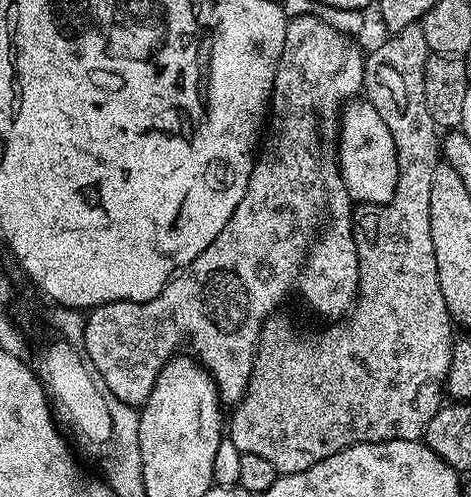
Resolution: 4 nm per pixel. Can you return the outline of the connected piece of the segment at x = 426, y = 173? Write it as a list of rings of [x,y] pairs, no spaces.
[[[421,23],[404,26],[404,30],[387,35],[387,40],[367,55],[364,60],[364,78],[362,87],[364,96],[376,108],[380,117],[384,118],[385,125],[392,132],[395,143],[395,154],[398,156],[398,185],[391,200],[386,204],[359,203],[353,209],[354,218],[354,245],[358,255],[358,298],[354,302],[352,311],[345,321],[346,332],[320,332],[316,336],[301,336],[294,333],[294,328],[286,324],[282,314],[271,315],[270,319],[262,325],[258,333],[258,346],[254,353],[254,369],[250,371],[250,381],[242,399],[233,405],[228,416],[228,439],[234,443],[236,450],[242,454],[257,454],[267,462],[272,462],[280,474],[308,470],[308,466],[316,466],[316,462],[324,462],[324,458],[332,458],[332,454],[340,454],[348,446],[357,444],[379,444],[389,440],[422,440],[428,422],[443,407],[446,376],[450,372],[450,363],[454,357],[455,325],[450,318],[450,311],[444,302],[444,294],[440,290],[440,274],[436,270],[436,249],[432,247],[432,226],[430,225],[430,203],[432,202],[432,174],[436,174],[440,163],[440,132],[434,123],[432,114],[428,114],[428,102],[424,98],[424,70],[426,62],[432,53],[428,42],[424,42],[424,30]]]

